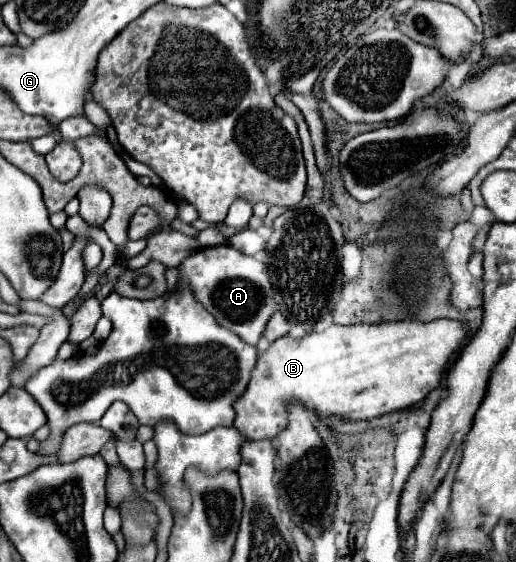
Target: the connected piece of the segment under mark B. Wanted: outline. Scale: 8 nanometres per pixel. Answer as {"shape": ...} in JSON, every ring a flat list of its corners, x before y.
{"shape":[[407,319,407,321,397,321,397,323,357,323,357,325,331,325,327,327,325,331,319,331,319,333,309,333,305,335,303,339,299,341,293,341,289,337,281,337,277,339,265,353,259,353,257,357,257,367,253,369,253,375,251,375,251,381,249,381,249,387,245,389,245,393,235,401,235,421,233,421,233,427,237,427,237,431,241,431,243,435,247,435,247,439,275,439,277,433,281,433,285,429,285,423,287,423,287,415,289,415,289,399,297,399,303,407,311,407,311,411,317,415,317,417,341,417,341,419,347,419,347,421,363,421,363,419,373,419,373,417,379,417,379,415,385,415,385,413,391,413,391,411,401,411,401,409,407,409,419,401,423,401,433,389,437,389,441,385,441,377,447,369,447,363,451,359,453,353,457,353,457,349,461,349,461,343,467,339,467,333,469,333,469,323,467,321,459,321,459,319,435,319,435,321,429,321,429,323,421,323,421,321,413,321,413,319]]}

